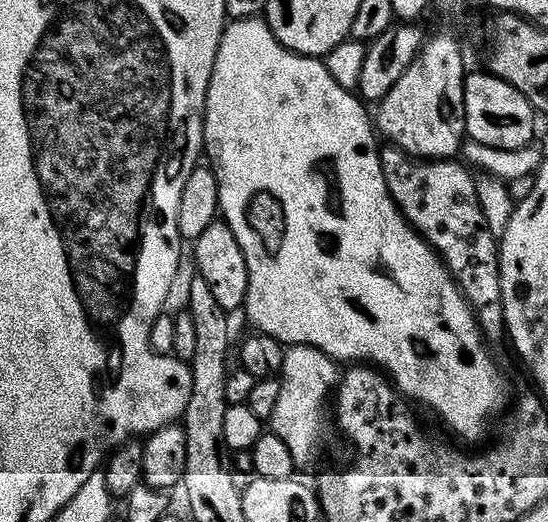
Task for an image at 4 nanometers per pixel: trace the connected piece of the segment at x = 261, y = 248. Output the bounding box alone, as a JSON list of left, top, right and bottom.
[202,16,508,437]

